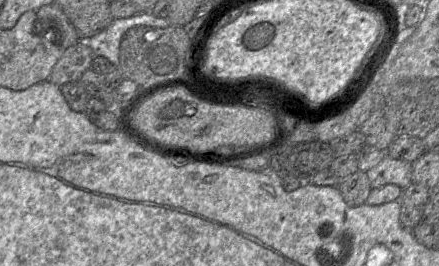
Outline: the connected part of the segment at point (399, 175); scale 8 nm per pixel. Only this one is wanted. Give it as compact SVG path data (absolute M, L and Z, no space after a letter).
M385 156L367 172L372 189L395 185L402 190L412 183L412 163Z

